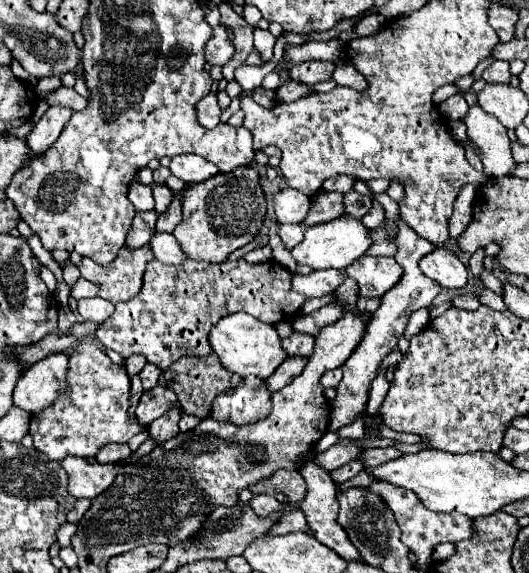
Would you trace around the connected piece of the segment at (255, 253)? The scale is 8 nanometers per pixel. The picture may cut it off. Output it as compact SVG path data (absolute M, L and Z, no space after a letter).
M266 245L256 250L250 251L244 257L244 260L250 263L262 263L272 259L272 250L270 246Z

